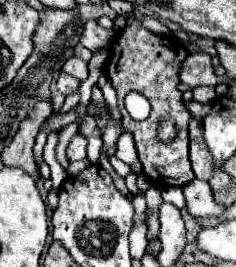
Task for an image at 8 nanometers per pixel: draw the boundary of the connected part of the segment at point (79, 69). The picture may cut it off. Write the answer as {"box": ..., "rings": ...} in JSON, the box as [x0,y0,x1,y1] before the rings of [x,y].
{"box":[62,56,87,80],"rings":[[[75,56],[65,62],[62,70],[67,74],[71,74],[71,76],[75,76],[77,80],[85,80],[87,78],[87,62],[83,62],[83,60],[75,58]]]}

